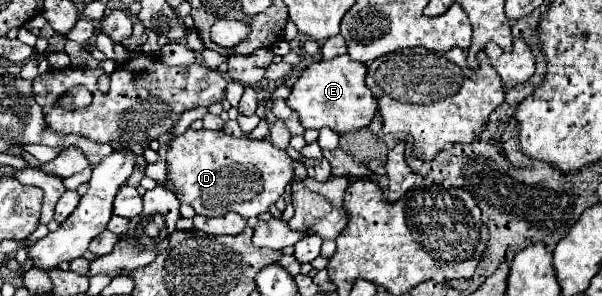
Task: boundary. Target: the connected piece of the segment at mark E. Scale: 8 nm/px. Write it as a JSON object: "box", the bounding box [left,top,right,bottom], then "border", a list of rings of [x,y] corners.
{"box":[285,55,377,133],"border":[[[339,55],[329,61],[315,61],[303,69],[285,101],[299,115],[299,121],[305,129],[329,127],[335,133],[357,131],[367,127],[377,113],[377,101],[365,87],[365,73],[365,63],[351,61],[349,55]]]}

